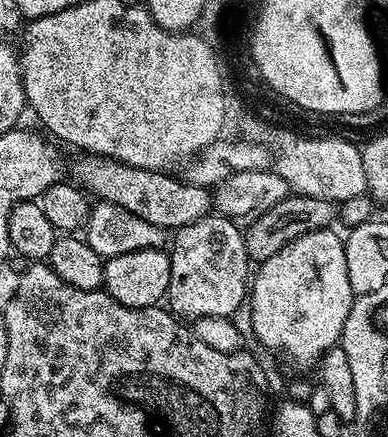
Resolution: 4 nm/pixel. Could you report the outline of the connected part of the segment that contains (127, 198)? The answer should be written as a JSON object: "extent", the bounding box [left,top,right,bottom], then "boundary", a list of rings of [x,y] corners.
{"extent":[76,154,213,228],"boundary":[[[84,154],[76,162],[79,185],[93,199],[118,204],[126,212],[134,212],[146,224],[161,228],[179,228],[205,217],[213,209],[211,193],[205,187],[184,181],[183,177],[171,178],[171,173],[163,170],[134,168],[121,164],[112,158],[100,158],[97,154]]]}

